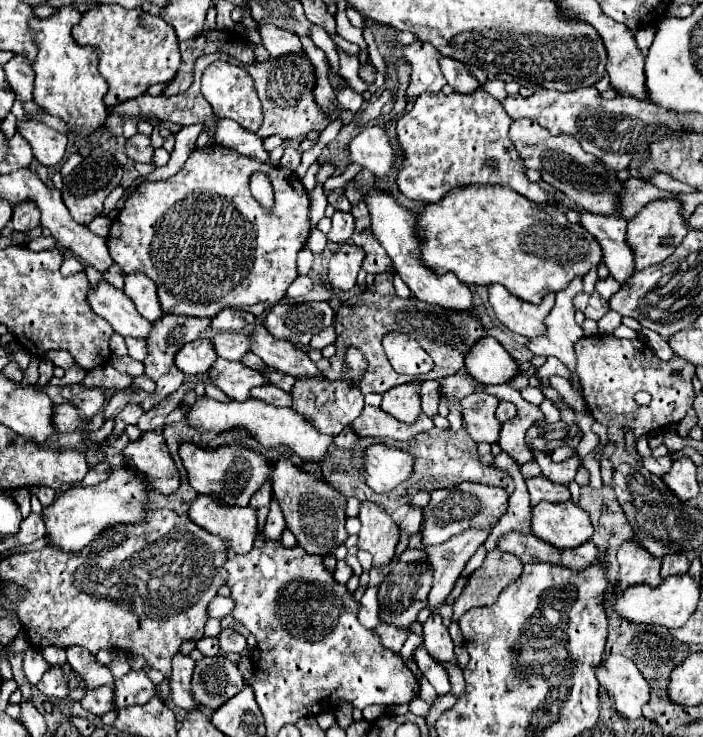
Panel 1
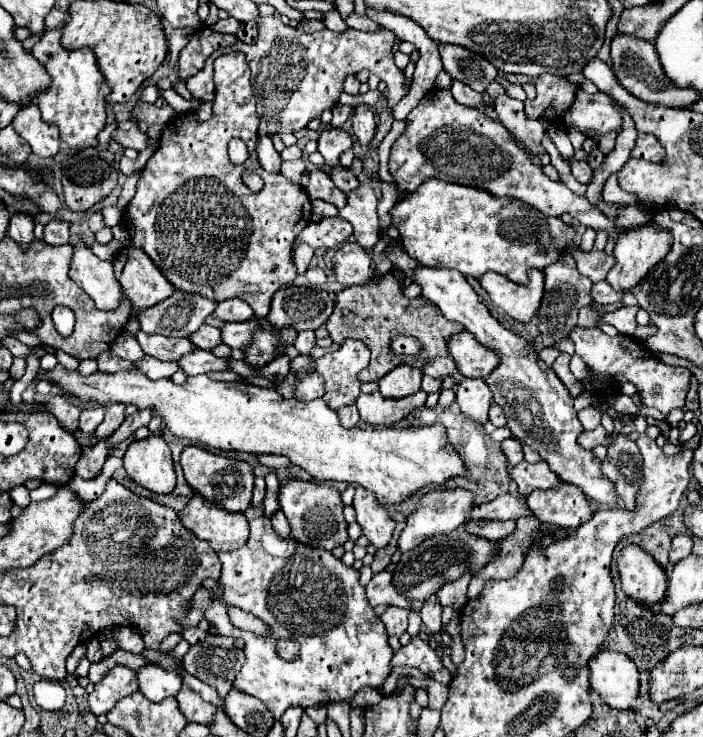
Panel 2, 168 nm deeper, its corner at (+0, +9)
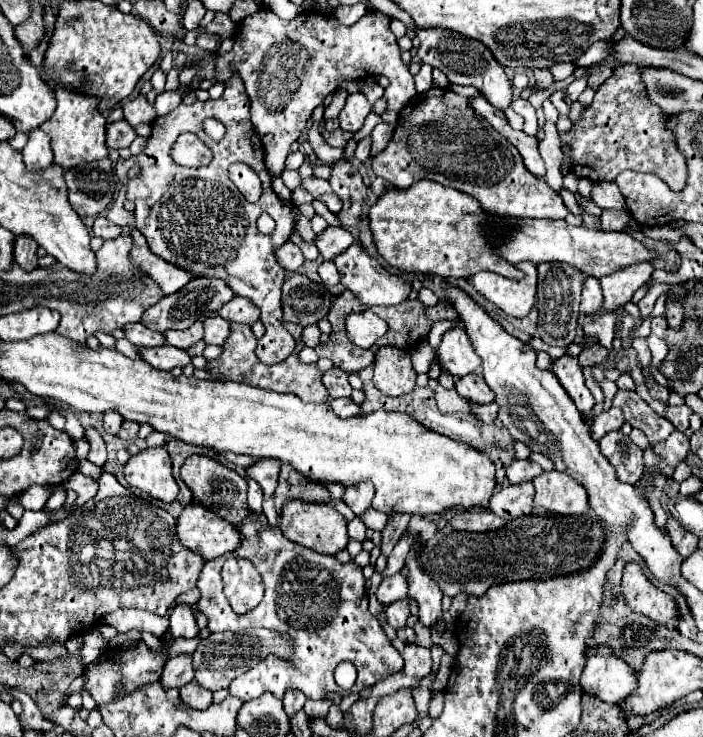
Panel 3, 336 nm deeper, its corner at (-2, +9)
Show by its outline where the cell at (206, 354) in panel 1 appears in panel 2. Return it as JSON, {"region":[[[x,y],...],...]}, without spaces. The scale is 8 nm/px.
{"region":[[[140,331],[136,335],[146,355],[152,355],[160,361],[178,361],[184,355],[192,353],[196,347],[188,337],[164,337],[164,335],[146,335]]]}

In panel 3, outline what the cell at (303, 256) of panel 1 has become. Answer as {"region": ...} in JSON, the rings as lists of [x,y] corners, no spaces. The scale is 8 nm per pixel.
{"region":[[[328,227],[316,239],[316,247],[324,259],[334,259],[354,243],[354,237],[342,227]]]}

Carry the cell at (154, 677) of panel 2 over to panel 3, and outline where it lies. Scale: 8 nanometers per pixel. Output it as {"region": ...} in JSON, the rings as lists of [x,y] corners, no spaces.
{"region":[[[176,655],[172,657],[162,673],[162,687],[182,687],[194,679],[194,667],[192,667],[192,655]]]}

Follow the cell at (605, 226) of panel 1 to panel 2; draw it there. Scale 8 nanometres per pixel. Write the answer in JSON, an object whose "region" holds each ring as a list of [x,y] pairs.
{"region":[[[430,91],[428,95],[422,97],[422,101],[408,113],[406,117],[406,131],[396,139],[392,145],[390,153],[390,173],[394,175],[396,183],[408,183],[404,189],[406,193],[414,193],[426,179],[440,179],[440,181],[450,181],[450,183],[460,183],[460,185],[472,185],[472,187],[484,187],[496,197],[516,197],[536,209],[540,209],[544,215],[554,215],[560,217],[562,213],[570,213],[574,219],[578,219],[582,225],[594,229],[594,231],[606,231],[608,237],[616,235],[616,225],[598,209],[594,207],[586,197],[580,197],[572,193],[562,181],[552,181],[542,173],[542,165],[534,165],[516,143],[512,143],[512,135],[508,135],[506,127],[498,119],[490,119],[484,111],[476,107],[466,107],[456,103],[450,91]]]}

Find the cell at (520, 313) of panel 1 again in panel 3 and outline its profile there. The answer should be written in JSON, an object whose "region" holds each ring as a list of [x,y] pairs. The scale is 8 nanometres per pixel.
{"region":[[[520,263],[520,271],[524,271],[520,281],[494,275],[490,271],[480,271],[468,281],[480,295],[504,313],[512,317],[526,317],[536,301],[536,265]]]}

